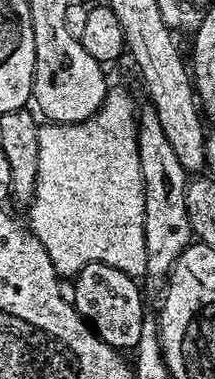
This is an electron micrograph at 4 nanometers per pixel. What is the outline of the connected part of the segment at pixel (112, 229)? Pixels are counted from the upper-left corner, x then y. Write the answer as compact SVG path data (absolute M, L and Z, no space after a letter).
M111 88L97 113L87 121L60 125L42 123L40 139L40 171L36 171L34 199L29 202L31 233L44 243L55 273L70 279L88 263L108 263L135 279L146 277L144 251L144 183L138 154L138 119L136 104L122 89Z

